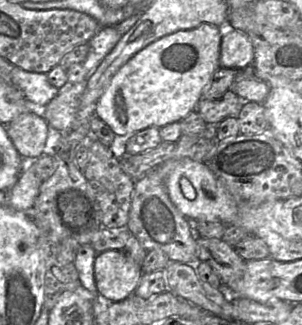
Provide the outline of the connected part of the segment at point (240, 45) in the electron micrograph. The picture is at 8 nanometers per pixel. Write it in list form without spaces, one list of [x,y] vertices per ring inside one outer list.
[[[232,30],[222,36],[220,44],[220,67],[242,69],[254,59],[253,45],[243,32]]]

